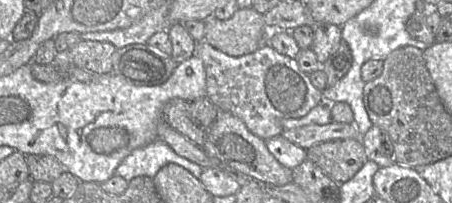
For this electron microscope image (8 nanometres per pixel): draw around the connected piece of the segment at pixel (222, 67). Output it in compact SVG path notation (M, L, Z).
M201 41L196 44L194 56L203 62L206 72L207 97L211 102L219 110L240 118L253 134L264 140L281 136L284 132L283 121L285 119L304 117L311 109L324 101L322 91L314 87L308 75L300 69L297 61L280 54L266 42L251 54L233 57L215 49L209 43Z

